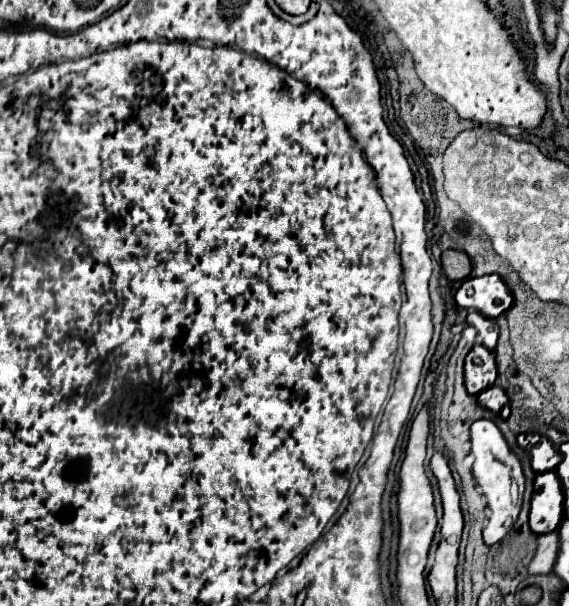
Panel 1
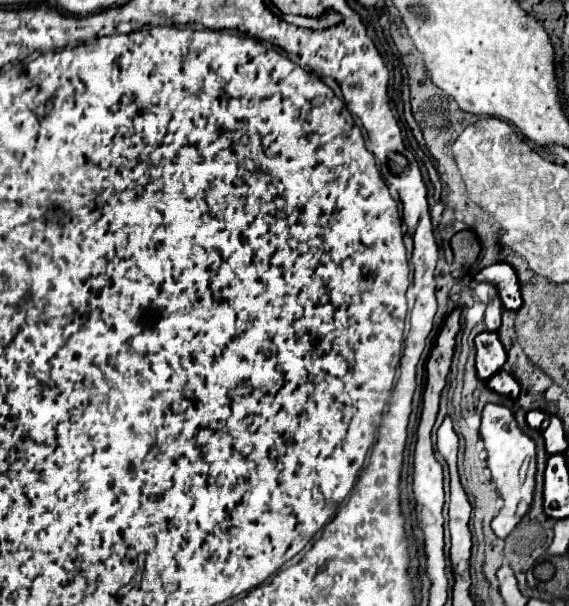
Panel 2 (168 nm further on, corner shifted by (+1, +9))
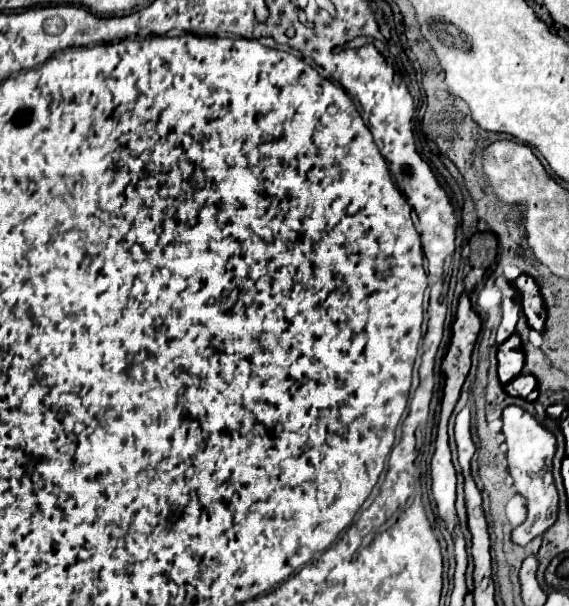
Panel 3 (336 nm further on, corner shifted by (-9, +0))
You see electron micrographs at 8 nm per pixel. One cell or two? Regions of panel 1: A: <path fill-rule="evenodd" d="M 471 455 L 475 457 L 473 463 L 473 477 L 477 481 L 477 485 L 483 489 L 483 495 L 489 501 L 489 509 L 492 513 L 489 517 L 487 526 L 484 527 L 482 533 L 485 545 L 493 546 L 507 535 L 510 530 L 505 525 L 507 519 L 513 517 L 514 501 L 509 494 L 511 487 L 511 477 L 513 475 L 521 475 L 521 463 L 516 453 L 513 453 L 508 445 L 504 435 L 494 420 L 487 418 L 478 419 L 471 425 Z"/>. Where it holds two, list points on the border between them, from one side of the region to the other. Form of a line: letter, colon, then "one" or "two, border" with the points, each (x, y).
A: one

